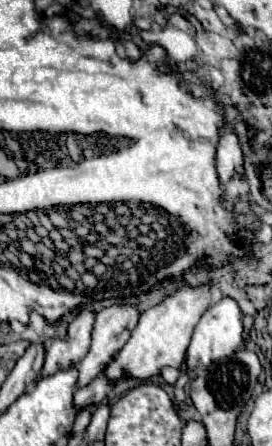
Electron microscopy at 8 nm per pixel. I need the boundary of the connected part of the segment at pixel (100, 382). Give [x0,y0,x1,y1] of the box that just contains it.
[75,372,113,410]

